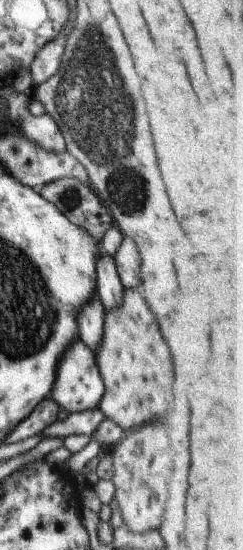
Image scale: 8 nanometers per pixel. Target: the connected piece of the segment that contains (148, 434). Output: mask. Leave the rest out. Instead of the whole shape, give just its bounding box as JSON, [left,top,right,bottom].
[111,420,168,533]

